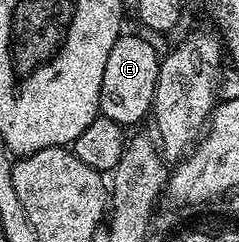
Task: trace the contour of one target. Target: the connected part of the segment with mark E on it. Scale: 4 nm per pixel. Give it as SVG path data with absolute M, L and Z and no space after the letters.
M122 33L115 40L115 48L107 56L107 64L103 68L103 84L101 85L100 117L115 120L123 128L130 128L136 122L146 121L153 109L153 97L157 87L157 77L161 67L161 58L157 50L145 38L137 34Z

